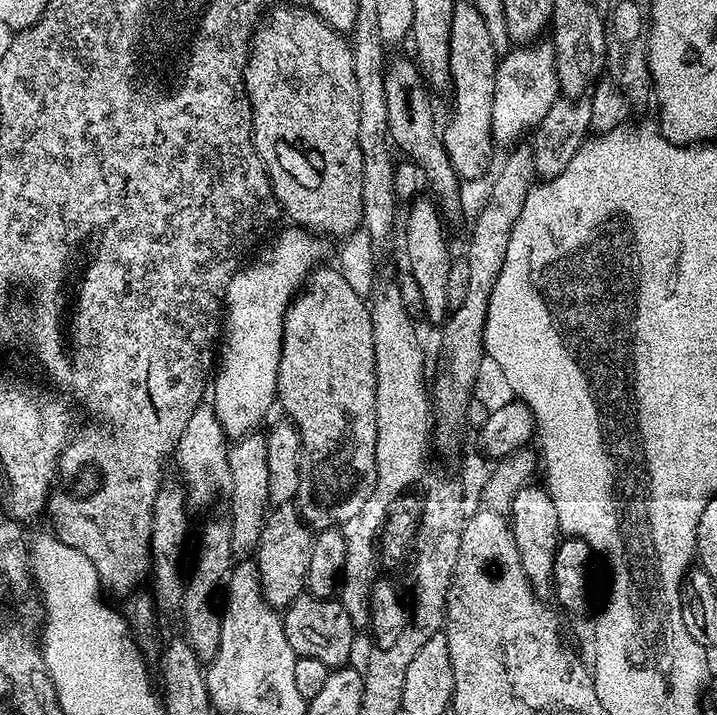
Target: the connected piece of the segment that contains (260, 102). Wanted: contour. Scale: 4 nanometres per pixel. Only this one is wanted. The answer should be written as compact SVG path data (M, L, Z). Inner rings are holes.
M284 4L281 8L274 8L263 17L251 43L248 59L244 66L244 90L248 104L252 108L252 144L256 148L256 153L262 158L264 169L268 171L268 177L272 183L272 193L276 195L276 203L280 205L283 215L289 216L292 219L289 221L293 225L307 228L314 234L345 238L351 235L356 228L361 227L364 218L362 214L362 170L364 167L362 166L362 146L358 142L360 103L358 102L358 82L354 82L352 46L341 33L335 32L308 6L291 8L290 5Z

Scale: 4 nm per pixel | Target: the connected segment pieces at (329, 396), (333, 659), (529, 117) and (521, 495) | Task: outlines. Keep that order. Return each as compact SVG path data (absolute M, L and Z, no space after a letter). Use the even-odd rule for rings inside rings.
M320 266L309 275L305 285L296 293L294 299L288 305L288 312L284 316L284 333L282 334L282 354L278 366L278 382L276 394L279 407L284 407L283 414L297 428L301 436L300 477L298 478L298 490L294 499L294 505L300 513L301 519L312 530L322 528L334 528L346 523L348 519L354 519L362 506L374 490L375 468L375 442L376 442L376 406L375 406L375 352L374 352L374 326L371 322L370 304L365 297L353 291L353 287L346 282L336 266L324 268Z
M301 594L283 609L282 619L286 642L290 642L297 656L318 658L318 662L326 662L329 670L345 667L351 661L348 659L352 656L352 643L356 640L358 629L352 624L339 599Z
M537 42L516 46L499 57L494 78L494 102L487 117L490 135L497 145L515 146L542 122L556 100L561 99L555 50L551 43Z
M529 482L514 494L510 505L510 523L512 537L518 546L518 558L522 562L522 570L526 570L526 578L537 596L544 598L553 591L552 571L554 570L555 552L558 550L562 533L558 526L558 513L554 507L554 498L550 498L547 487Z

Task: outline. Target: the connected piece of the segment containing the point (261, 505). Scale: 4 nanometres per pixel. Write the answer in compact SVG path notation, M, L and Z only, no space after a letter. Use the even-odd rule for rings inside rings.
M253 430L246 436L237 436L228 445L230 462L230 492L232 501L228 504L226 519L230 526L230 542L233 553L255 553L262 535L264 519L270 508L267 486L269 463L266 460L267 438L263 431Z

